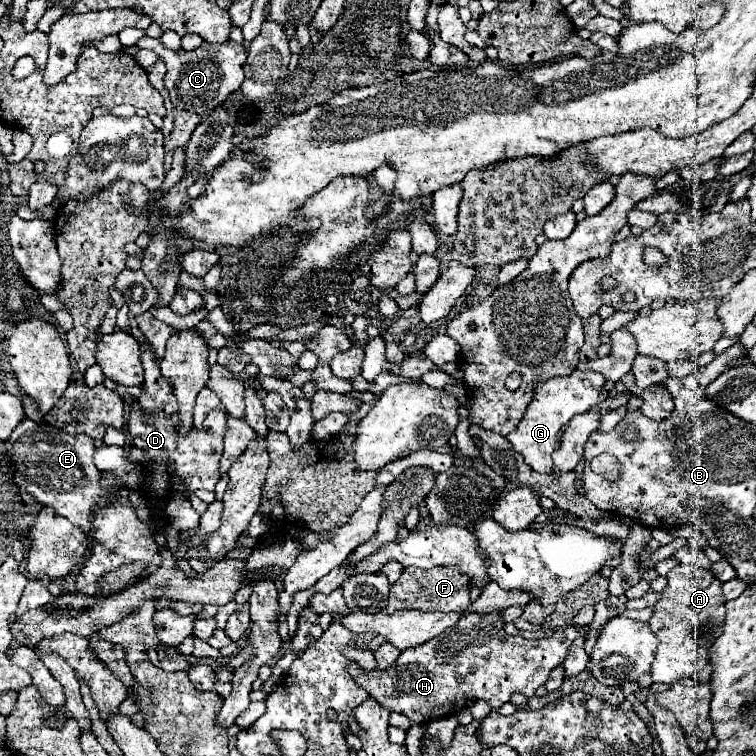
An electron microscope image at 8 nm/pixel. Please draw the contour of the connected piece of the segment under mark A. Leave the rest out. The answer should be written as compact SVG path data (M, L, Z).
M677 565L667 575L667 587L663 589L661 599L655 605L653 617L649 619L649 627L657 637L659 645L655 649L655 661L651 665L651 677L655 683L677 683L683 677L691 677L695 681L709 681L713 667L709 661L709 649L713 639L721 637L721 629L725 623L725 597L723 597L723 583L707 569L695 565Z

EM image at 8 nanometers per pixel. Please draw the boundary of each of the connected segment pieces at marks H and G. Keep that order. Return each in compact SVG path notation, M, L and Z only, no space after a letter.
M503 611L493 613L465 613L447 635L433 637L427 643L405 649L393 665L387 669L365 671L357 663L349 663L345 669L353 681L373 695L381 705L392 712L403 713L412 725L457 715L463 707L477 699L487 701L495 711L509 703L513 693L527 697L535 695L535 689L545 685L553 667L561 665L567 657L577 633L585 627L557 629L545 639L523 639L503 631Z
M575 369L567 377L551 377L549 381L537 385L533 401L529 403L529 409L525 411L525 417L521 419L517 429L507 435L513 449L517 449L517 453L523 455L525 463L533 471L553 473L555 465L553 465L551 455L561 445L561 433L567 429L573 415L585 413L587 409L603 403L609 397L609 393L605 393L603 389L603 383L605 383L605 377L601 377L599 373Z

